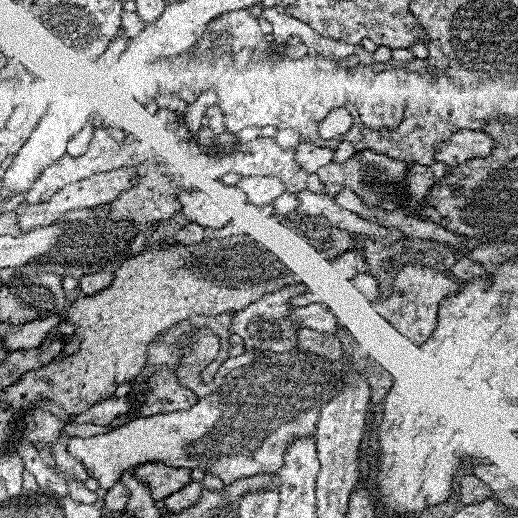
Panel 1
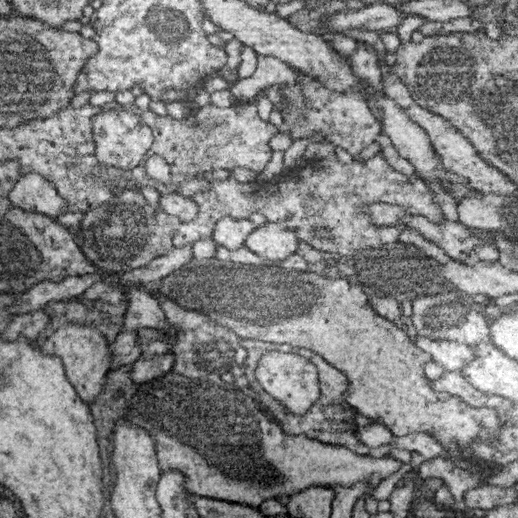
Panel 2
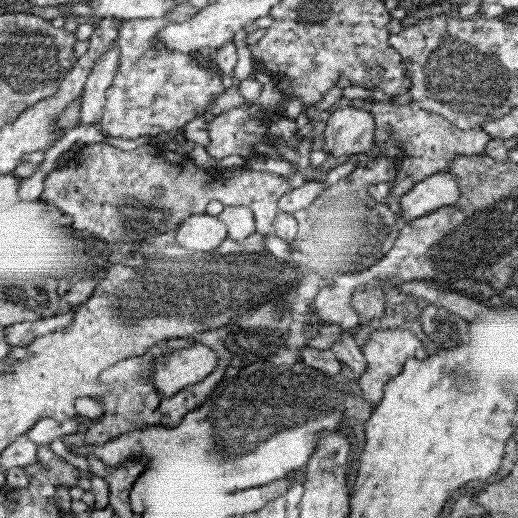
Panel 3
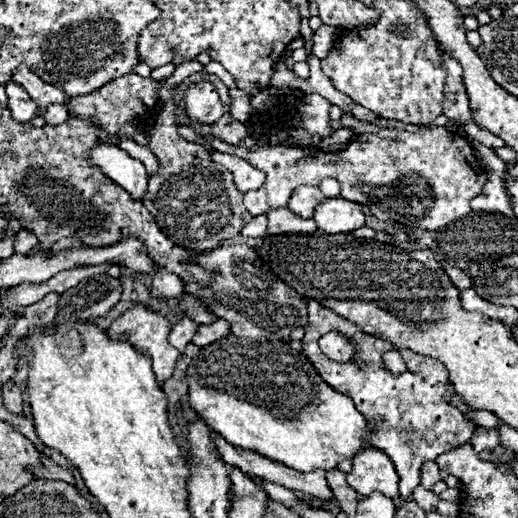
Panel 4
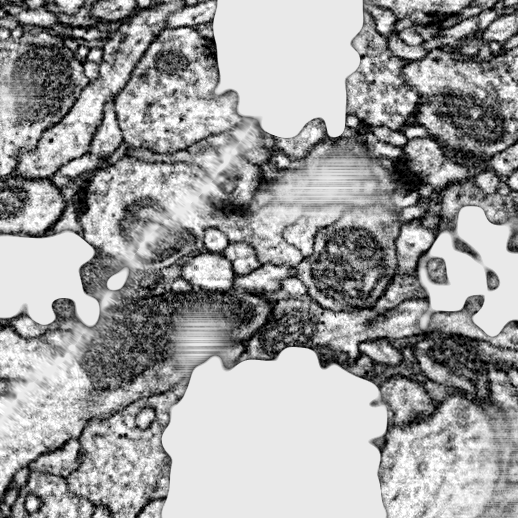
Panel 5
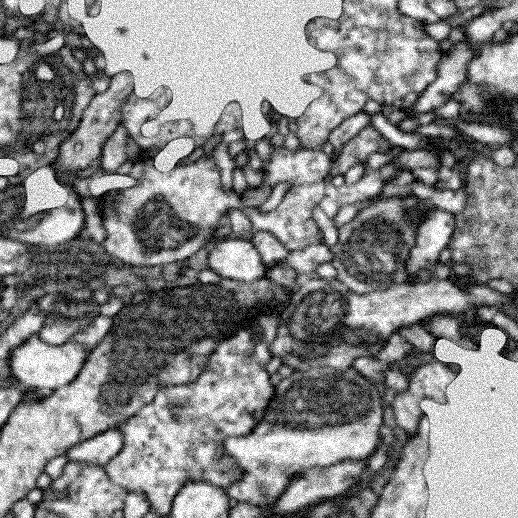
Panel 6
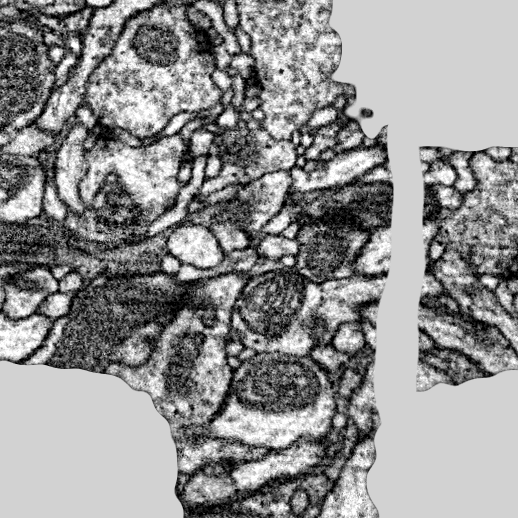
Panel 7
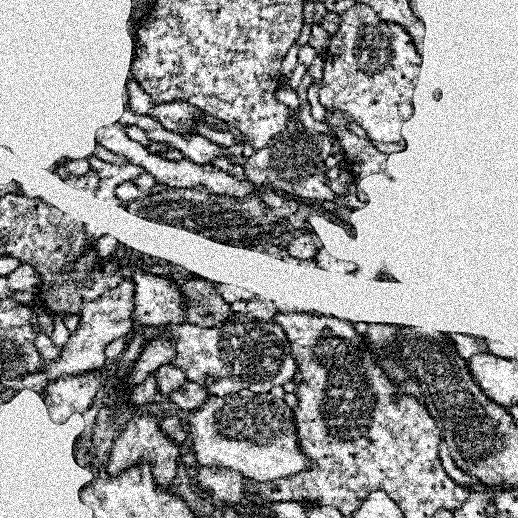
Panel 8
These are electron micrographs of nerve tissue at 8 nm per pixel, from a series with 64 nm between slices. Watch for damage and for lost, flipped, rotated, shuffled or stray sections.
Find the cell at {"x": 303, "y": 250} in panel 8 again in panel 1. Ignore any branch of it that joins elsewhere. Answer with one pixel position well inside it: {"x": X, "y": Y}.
{"x": 261, "y": 191}

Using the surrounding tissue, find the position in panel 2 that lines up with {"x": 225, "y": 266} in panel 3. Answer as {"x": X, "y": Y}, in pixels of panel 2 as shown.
{"x": 243, "y": 276}

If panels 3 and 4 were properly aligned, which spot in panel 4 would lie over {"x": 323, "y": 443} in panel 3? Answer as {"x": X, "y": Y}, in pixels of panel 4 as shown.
{"x": 209, "y": 416}

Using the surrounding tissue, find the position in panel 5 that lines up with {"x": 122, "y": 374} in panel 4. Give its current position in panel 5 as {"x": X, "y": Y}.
{"x": 414, "y": 437}

